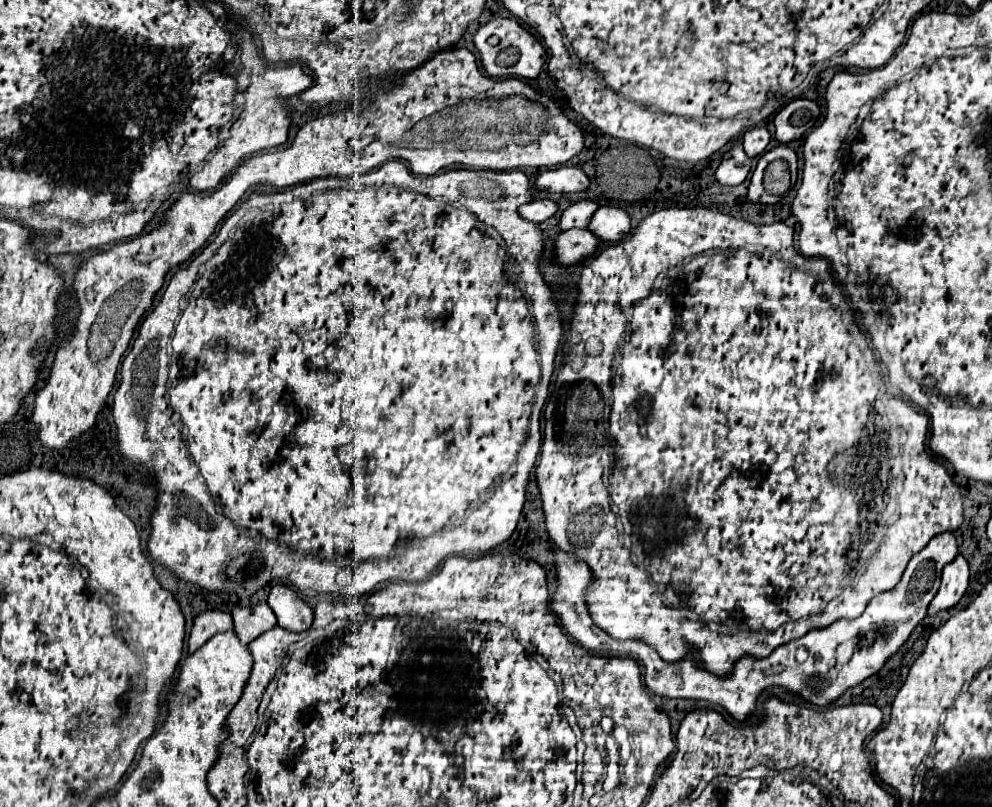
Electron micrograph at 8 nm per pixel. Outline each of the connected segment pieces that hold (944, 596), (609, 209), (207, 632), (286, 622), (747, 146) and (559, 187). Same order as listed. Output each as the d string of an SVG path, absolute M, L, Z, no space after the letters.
M959 553L951 563L943 567L941 587L929 605L929 615L933 617L941 609L951 609L963 597L967 589L967 581L969 581L969 563Z
M603 205L601 209L597 209L597 215L593 215L589 229L597 233L597 237L601 237L603 241L617 243L631 235L631 217L621 207Z
M205 611L195 617L193 631L189 635L189 653L195 653L205 641L209 641L215 633L233 631L233 617L225 611Z
M275 585L269 595L269 605L277 615L277 625L287 631L307 631L313 623L313 609L297 597L289 585Z
M763 127L747 129L743 135L743 149L749 159L755 159L765 153L765 147L769 145L769 141L771 141L771 135L767 129L763 129Z
M567 165L543 171L535 181L537 189L545 189L553 193L577 193L577 191L585 191L589 185L591 179L585 175L583 169L567 167Z

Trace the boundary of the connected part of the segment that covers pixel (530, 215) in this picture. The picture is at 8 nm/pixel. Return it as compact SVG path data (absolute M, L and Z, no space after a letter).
M537 199L537 201L531 201L531 203L523 205L523 209L521 209L521 215L525 219L537 221L537 223L547 221L555 213L557 213L557 203L551 201L551 199Z

